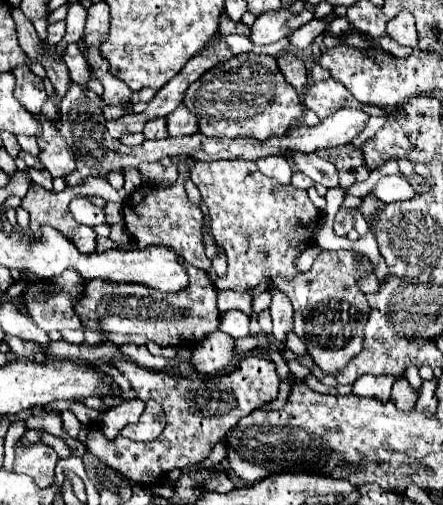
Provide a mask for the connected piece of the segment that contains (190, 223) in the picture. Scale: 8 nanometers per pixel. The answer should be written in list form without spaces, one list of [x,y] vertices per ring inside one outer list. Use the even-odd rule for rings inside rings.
[[[187,160],[179,162],[179,178],[173,186],[167,188],[153,188],[153,186],[141,186],[137,188],[127,202],[123,204],[123,222],[127,232],[131,234],[131,240],[137,244],[137,250],[149,248],[149,246],[167,246],[181,254],[191,266],[209,270],[211,260],[205,256],[203,240],[201,240],[201,222],[203,214],[199,206],[191,204],[185,192],[185,180],[189,178],[187,172]]]

